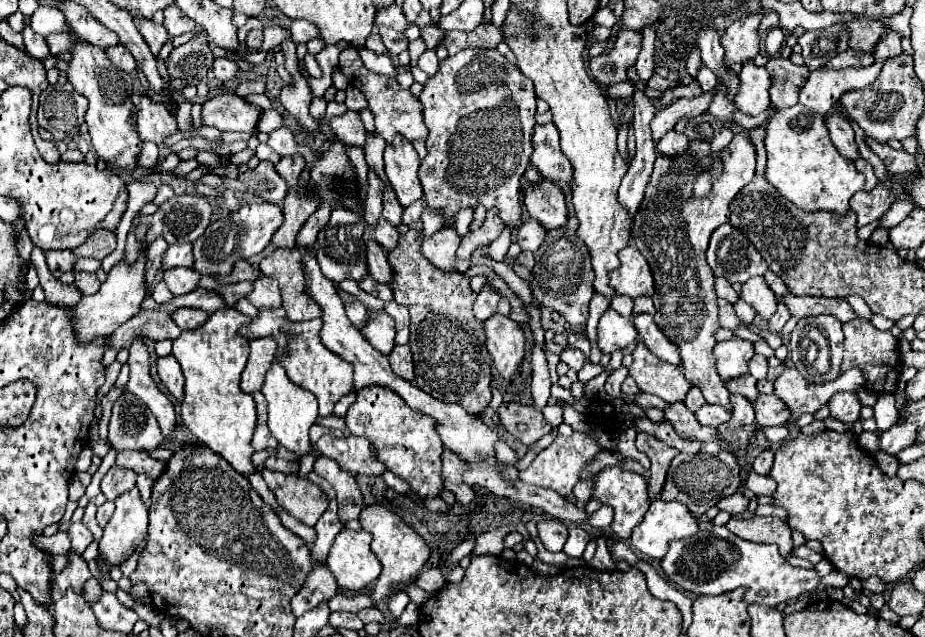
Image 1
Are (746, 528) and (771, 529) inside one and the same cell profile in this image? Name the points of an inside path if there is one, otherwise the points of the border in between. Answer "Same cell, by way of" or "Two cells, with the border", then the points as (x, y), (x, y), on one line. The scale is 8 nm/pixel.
Same cell, by way of (759, 528)

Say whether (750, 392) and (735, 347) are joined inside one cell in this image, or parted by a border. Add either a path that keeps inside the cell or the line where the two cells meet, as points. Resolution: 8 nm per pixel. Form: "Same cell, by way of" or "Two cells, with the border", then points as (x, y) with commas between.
Two cells, with the border (725, 382), (728, 382), (732, 379), (740, 378), (742, 375), (749, 374)

